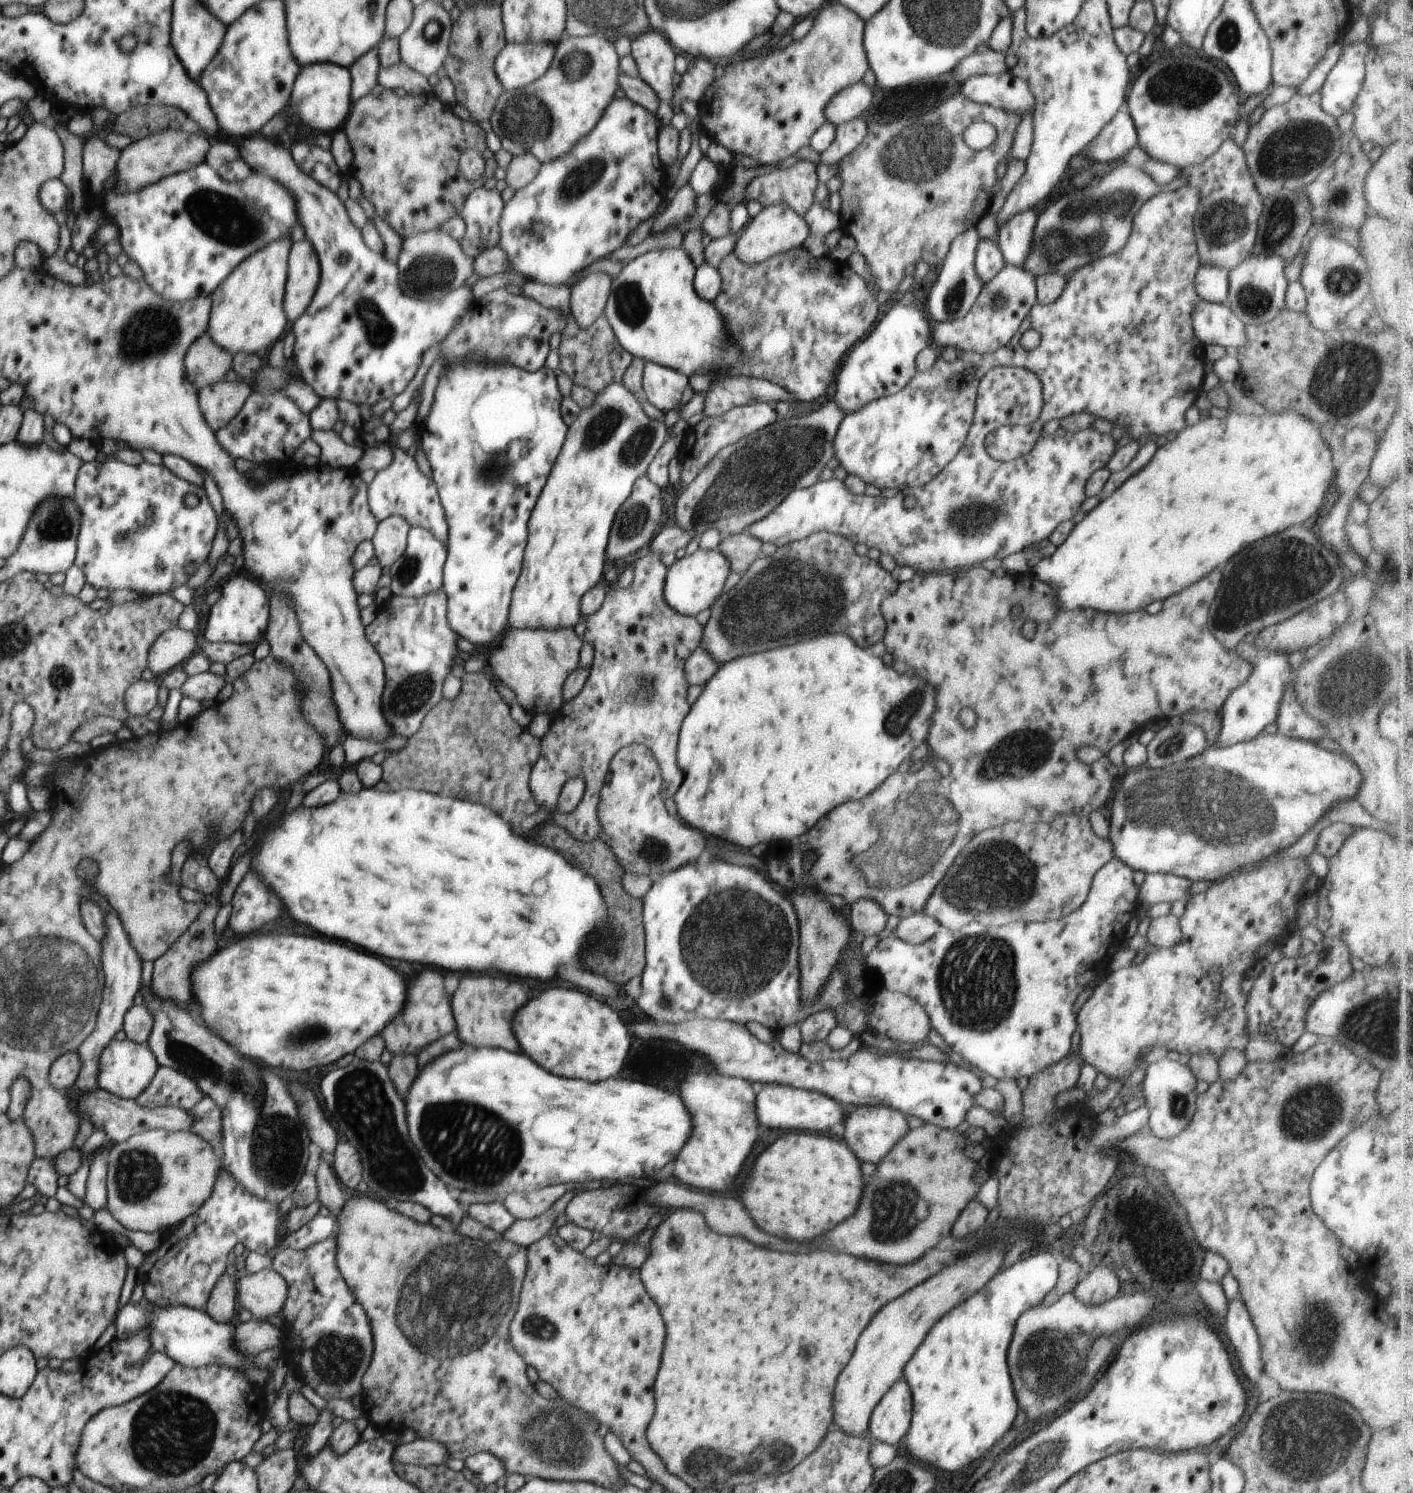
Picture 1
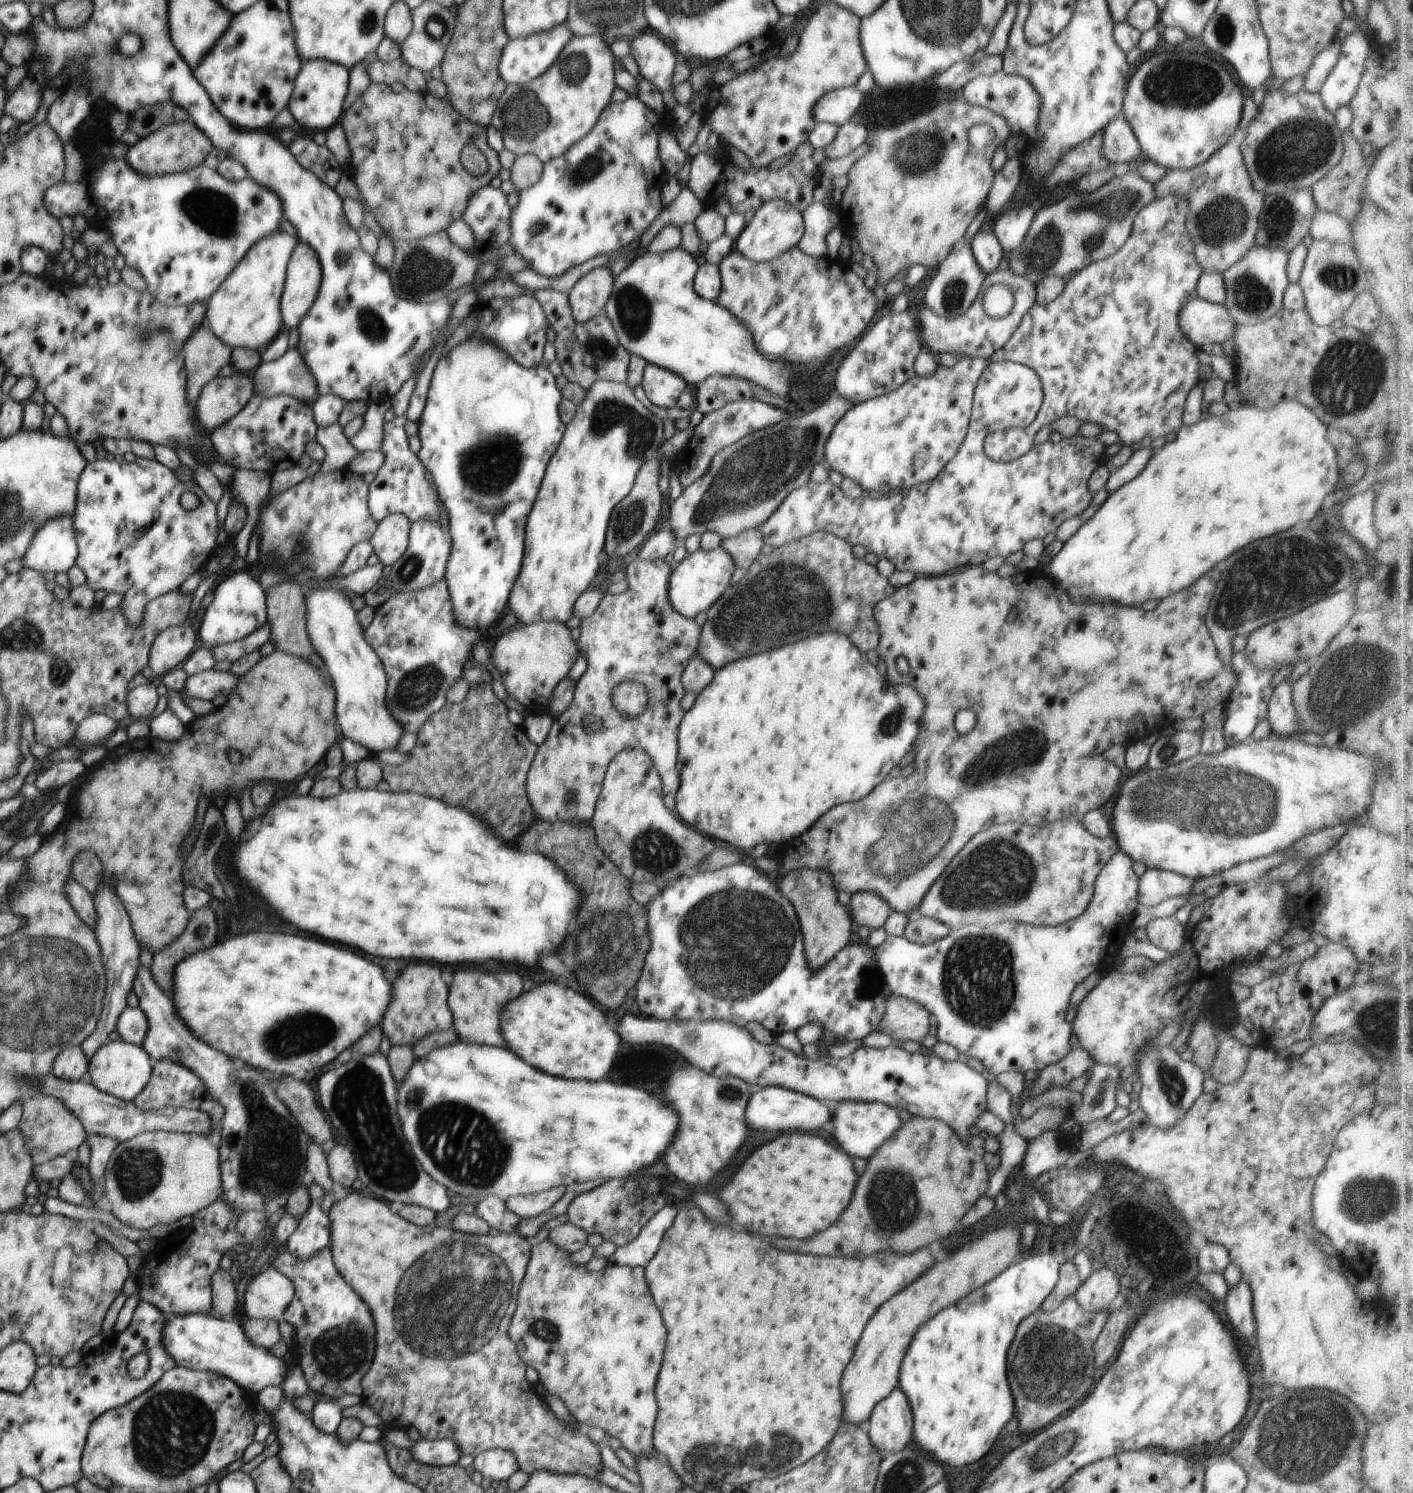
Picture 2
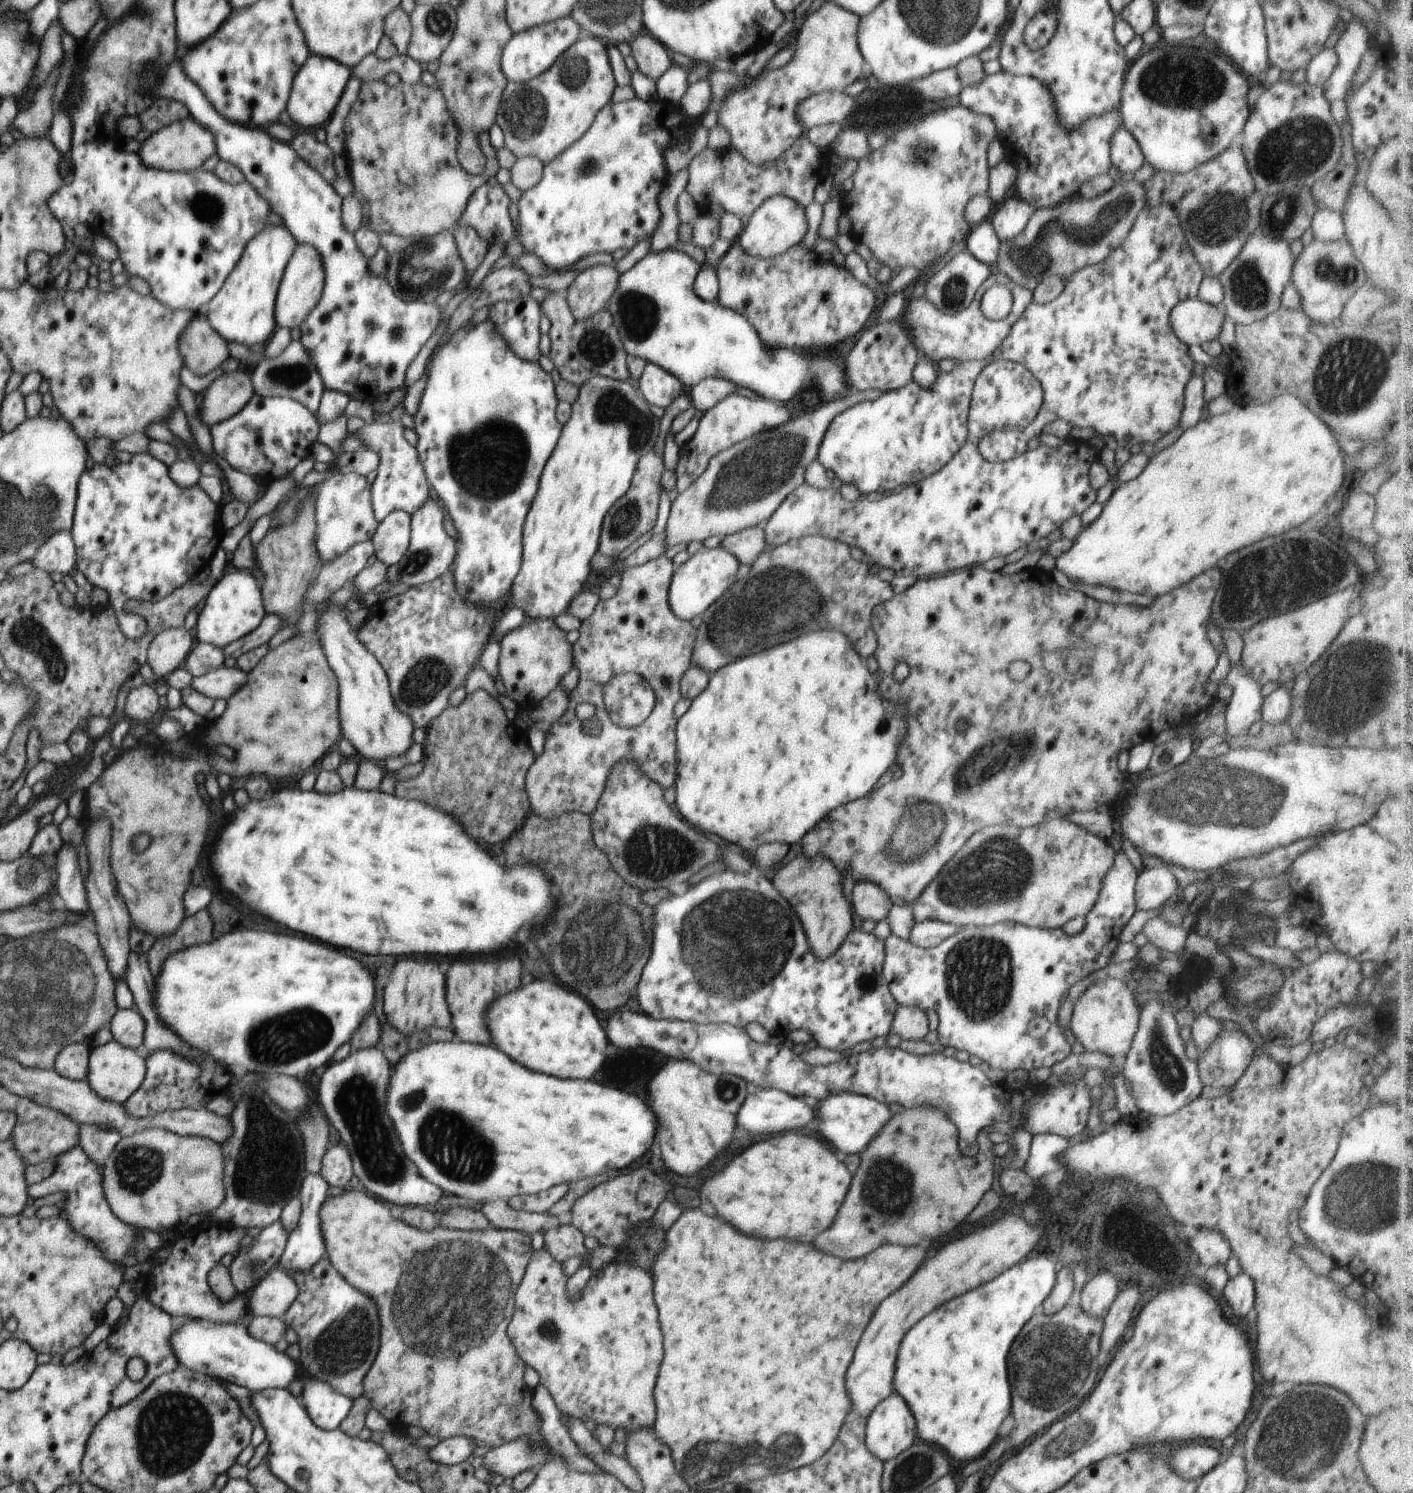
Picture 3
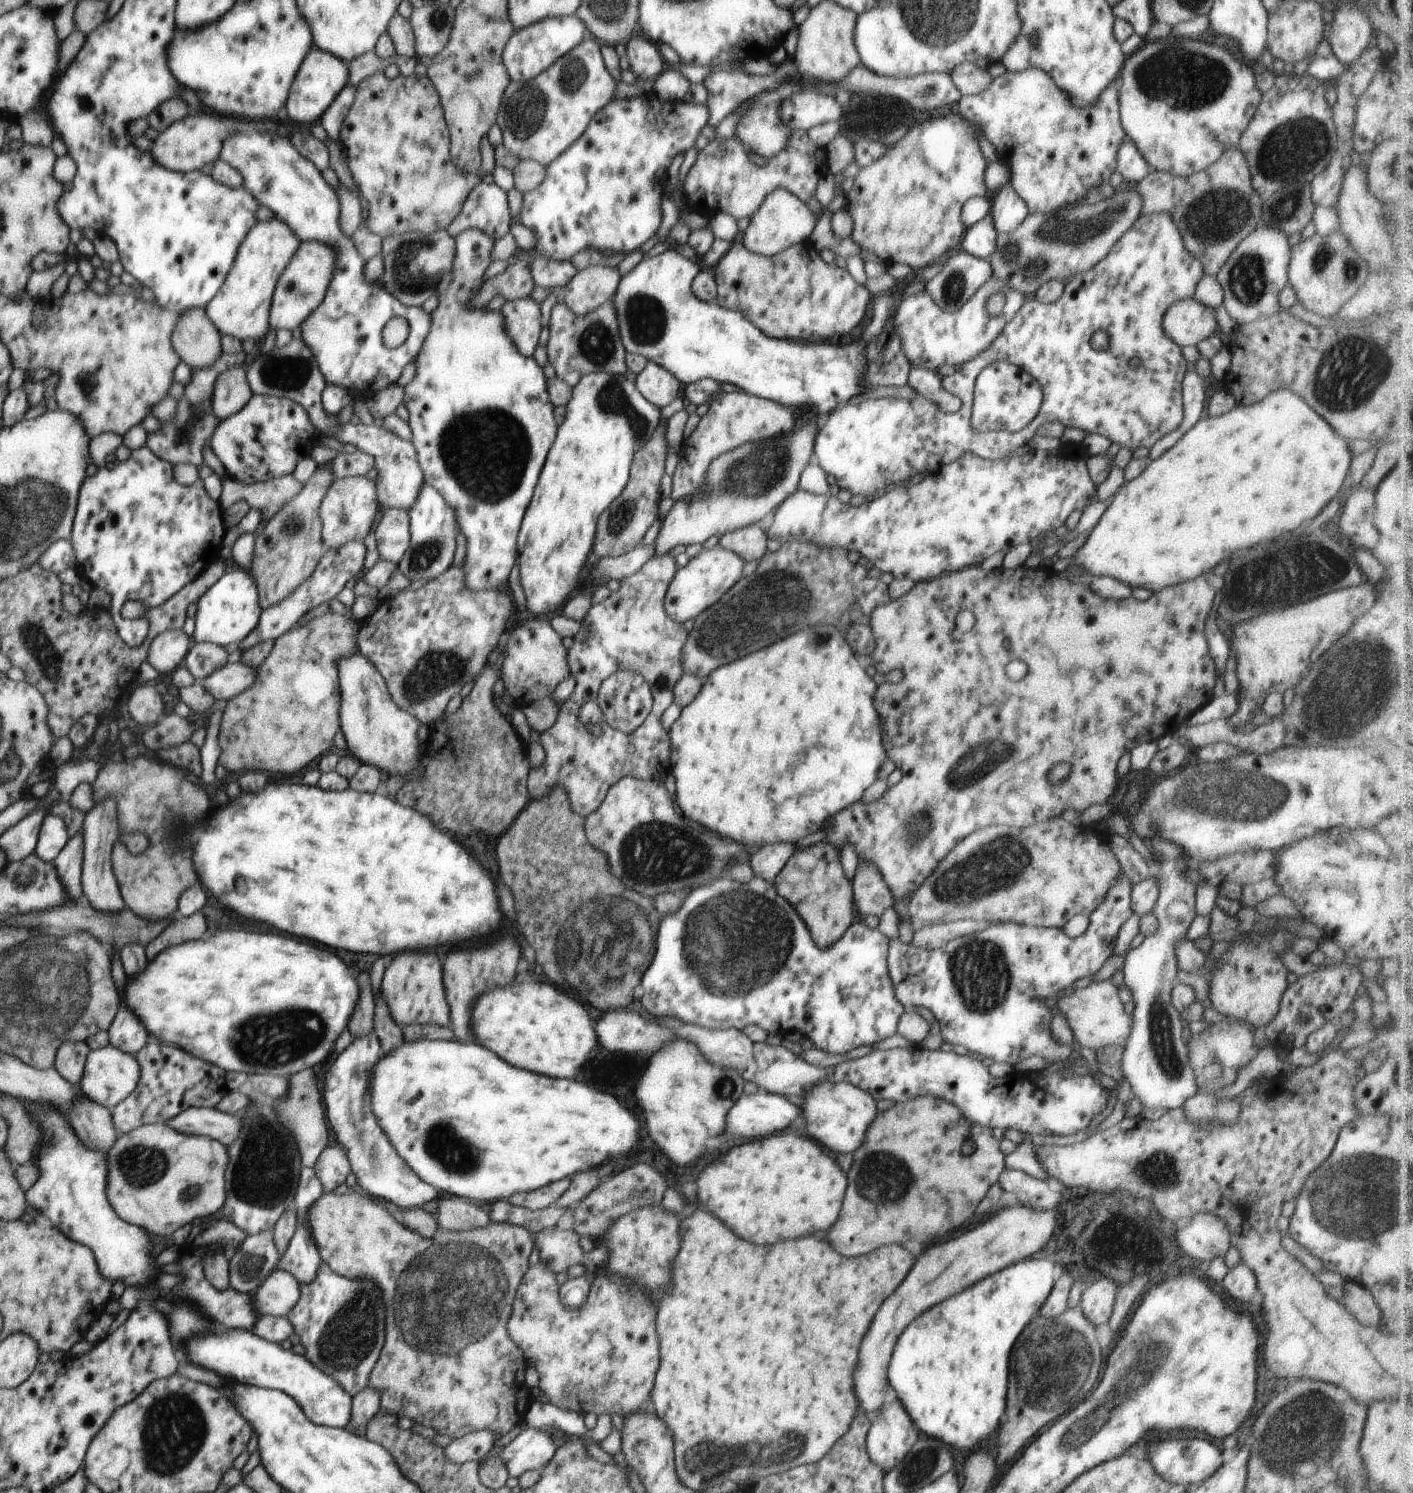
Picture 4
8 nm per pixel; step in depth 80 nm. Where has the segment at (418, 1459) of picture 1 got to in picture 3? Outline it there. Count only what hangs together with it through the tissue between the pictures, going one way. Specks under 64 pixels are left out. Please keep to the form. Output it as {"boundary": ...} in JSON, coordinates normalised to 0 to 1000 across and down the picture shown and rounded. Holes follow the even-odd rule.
{"boundary":[[[318,962],[314,964],[308,970],[304,970],[305,977],[314,981],[323,981],[334,977],[338,966],[334,962]]]}

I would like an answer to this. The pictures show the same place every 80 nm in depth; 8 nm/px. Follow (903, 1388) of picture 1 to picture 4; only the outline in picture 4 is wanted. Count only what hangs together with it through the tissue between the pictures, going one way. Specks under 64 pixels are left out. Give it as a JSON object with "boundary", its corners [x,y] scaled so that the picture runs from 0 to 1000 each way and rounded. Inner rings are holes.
{"boundary":[[[636,938],[624,945],[614,960],[614,972],[626,987],[636,982],[650,965],[650,956]]]}

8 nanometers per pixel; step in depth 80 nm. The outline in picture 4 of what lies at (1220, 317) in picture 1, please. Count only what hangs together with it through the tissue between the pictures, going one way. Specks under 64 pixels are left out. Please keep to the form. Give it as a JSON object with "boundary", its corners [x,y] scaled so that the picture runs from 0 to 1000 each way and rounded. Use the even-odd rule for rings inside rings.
{"boundary":[[[846,200],[828,204],[822,214],[824,224],[835,233],[846,232],[859,223],[861,218],[858,207]]]}

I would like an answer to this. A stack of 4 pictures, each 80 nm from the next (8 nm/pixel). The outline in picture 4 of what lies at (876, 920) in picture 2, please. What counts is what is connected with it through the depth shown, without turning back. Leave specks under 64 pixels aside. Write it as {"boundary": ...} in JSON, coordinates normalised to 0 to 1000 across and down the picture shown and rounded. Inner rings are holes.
{"boundary":[[[608,576],[603,591],[606,608],[612,614],[619,612],[623,614],[629,607],[633,607],[629,593],[616,577]]]}

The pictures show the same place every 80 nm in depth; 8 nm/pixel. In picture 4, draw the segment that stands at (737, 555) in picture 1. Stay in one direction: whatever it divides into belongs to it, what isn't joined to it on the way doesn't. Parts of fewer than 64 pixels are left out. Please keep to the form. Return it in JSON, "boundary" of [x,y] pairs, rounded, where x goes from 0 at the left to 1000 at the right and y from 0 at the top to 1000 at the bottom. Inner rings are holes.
{"boundary":[[[536,352],[515,356],[509,360],[509,365],[523,371],[527,376],[537,375],[543,370],[543,358]]]}

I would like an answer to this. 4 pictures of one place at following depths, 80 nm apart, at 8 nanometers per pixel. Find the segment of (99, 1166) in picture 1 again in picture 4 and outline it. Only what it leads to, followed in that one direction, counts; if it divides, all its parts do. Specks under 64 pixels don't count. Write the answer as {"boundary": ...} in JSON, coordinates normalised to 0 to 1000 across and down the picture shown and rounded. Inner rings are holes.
{"boundary":[[[62,735],[52,737],[52,743],[49,743],[46,749],[54,758],[54,762],[64,770],[69,770],[76,773],[84,762],[79,744]]]}

